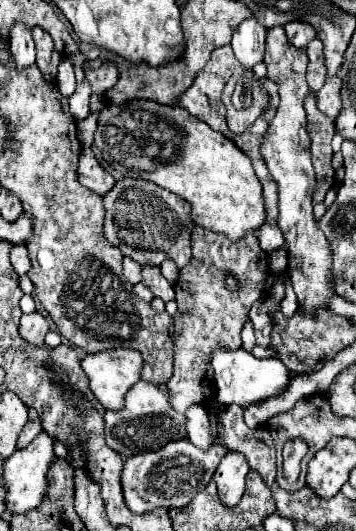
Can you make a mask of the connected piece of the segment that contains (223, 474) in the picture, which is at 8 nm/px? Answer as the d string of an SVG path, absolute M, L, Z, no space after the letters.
M229 452L217 466L213 474L213 482L217 484L219 500L227 506L233 508L239 504L243 492L245 492L245 476L249 472L249 466L245 464L243 456L237 456L235 452Z

